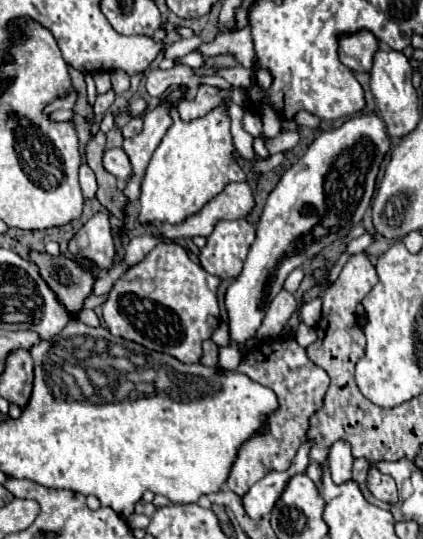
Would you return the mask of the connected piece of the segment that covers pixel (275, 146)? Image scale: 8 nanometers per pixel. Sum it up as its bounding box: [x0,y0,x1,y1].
[266,132,298,154]

